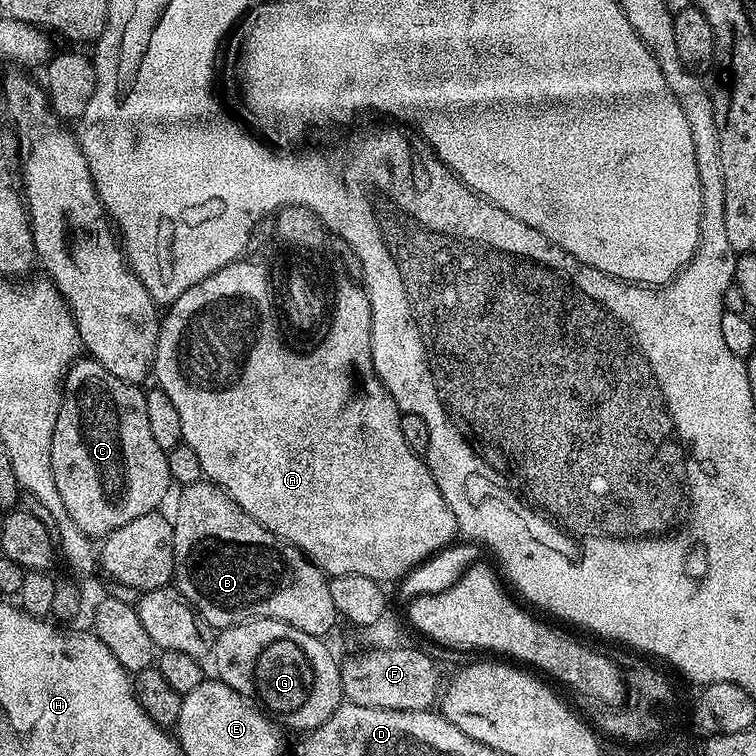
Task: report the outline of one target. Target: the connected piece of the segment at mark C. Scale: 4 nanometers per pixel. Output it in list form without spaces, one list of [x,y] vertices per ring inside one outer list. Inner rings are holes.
[[[91,358],[77,359],[64,375],[58,422],[54,426],[54,442],[50,446],[50,466],[54,470],[54,486],[58,486],[58,494],[62,498],[62,506],[66,506],[70,518],[74,518],[74,526],[82,530],[85,536],[103,538],[109,536],[118,526],[126,526],[126,522],[134,522],[134,518],[142,518],[142,514],[150,514],[161,507],[168,487],[173,487],[174,481],[168,465],[168,454],[165,448],[154,442],[154,434],[150,430],[150,418],[146,418],[146,398],[144,392],[137,385],[127,384],[122,378],[114,378],[110,370],[102,367],[97,360]]]

